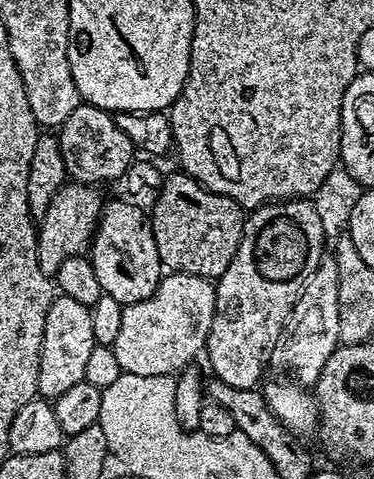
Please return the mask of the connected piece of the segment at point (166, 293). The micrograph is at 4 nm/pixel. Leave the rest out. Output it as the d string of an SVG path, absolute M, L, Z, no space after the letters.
M169 272L162 277L161 283L157 285L157 290L147 300L142 302L136 302L130 306L124 307L120 312L121 319L117 322L117 335L111 339L111 345L115 352L116 358L119 359L119 368L124 373L134 373L135 376L163 376L176 375L178 372L185 369L186 366L190 365L194 361L193 357L198 353L199 355L204 351L205 341L207 336L211 332L211 324L213 323L213 317L215 316L215 300L217 299L217 287L210 279L200 278L199 276L191 276L190 274L179 274L176 272Z

